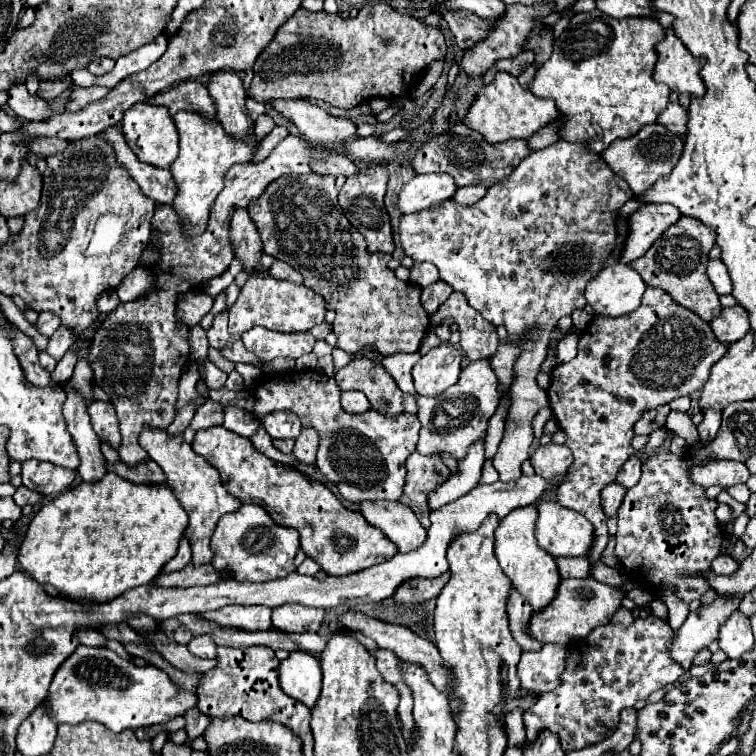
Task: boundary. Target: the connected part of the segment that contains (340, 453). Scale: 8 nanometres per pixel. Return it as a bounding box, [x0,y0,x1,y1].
[254,370,420,502]

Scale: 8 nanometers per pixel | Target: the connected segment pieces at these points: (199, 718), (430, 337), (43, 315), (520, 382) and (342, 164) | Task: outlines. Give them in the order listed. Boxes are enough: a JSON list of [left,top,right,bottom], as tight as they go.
[[184,708,210,748],[418,331,441,355],[36,312,60,336],[398,140,634,482],[312,154,358,176]]

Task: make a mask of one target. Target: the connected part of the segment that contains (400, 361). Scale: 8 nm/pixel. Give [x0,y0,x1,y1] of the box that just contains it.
[382,354,420,396]

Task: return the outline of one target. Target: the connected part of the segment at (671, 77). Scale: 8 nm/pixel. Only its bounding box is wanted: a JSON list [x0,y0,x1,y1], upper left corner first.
[652,28,704,94]

